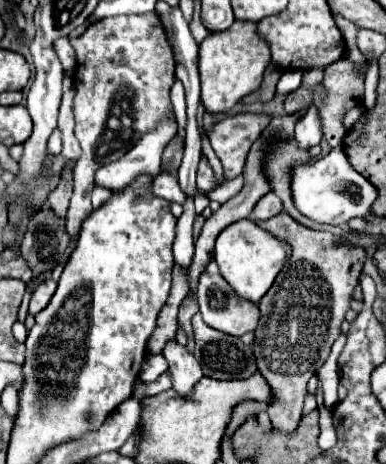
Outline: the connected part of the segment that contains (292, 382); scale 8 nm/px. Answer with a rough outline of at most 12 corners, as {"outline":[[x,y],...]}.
{"outline":[[283,212],[293,250],[253,344],[271,424],[291,432],[367,254]]}

